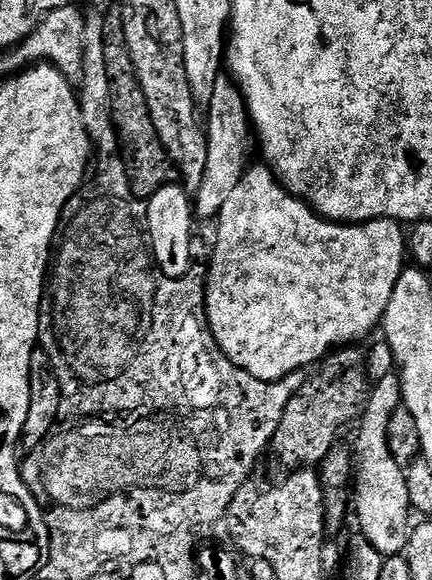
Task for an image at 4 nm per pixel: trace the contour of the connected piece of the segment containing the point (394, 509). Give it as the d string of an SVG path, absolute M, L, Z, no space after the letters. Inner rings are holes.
M394 372L386 377L378 379L371 388L369 401L360 416L358 426L360 429L356 437L356 476L354 490L358 495L356 499L356 513L358 515L359 532L365 536L372 545L379 550L384 557L401 555L405 552L407 541L410 539L410 515L412 508L409 502L408 485L405 468L392 456L390 434L388 433L389 422L392 415L402 404L402 381L401 376Z

